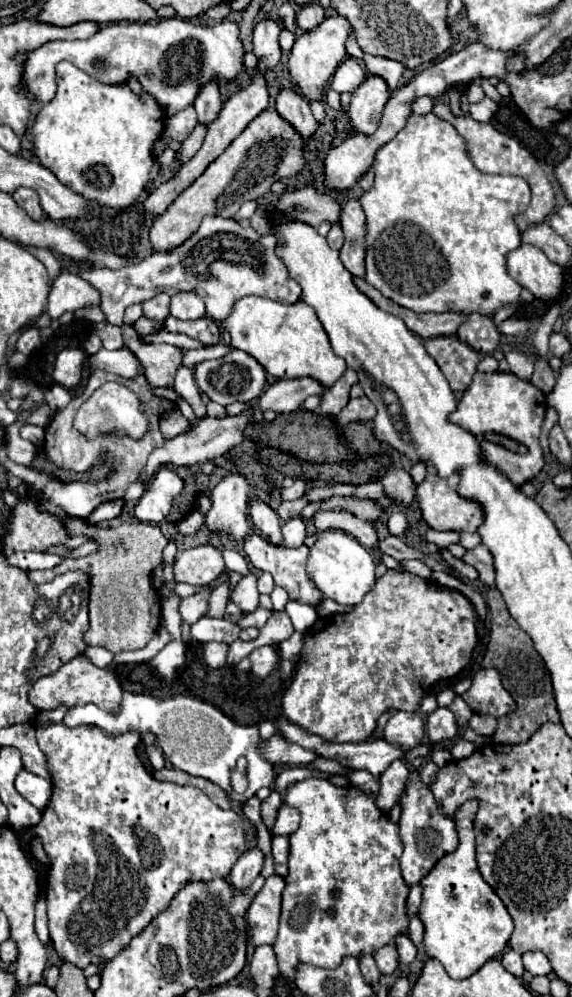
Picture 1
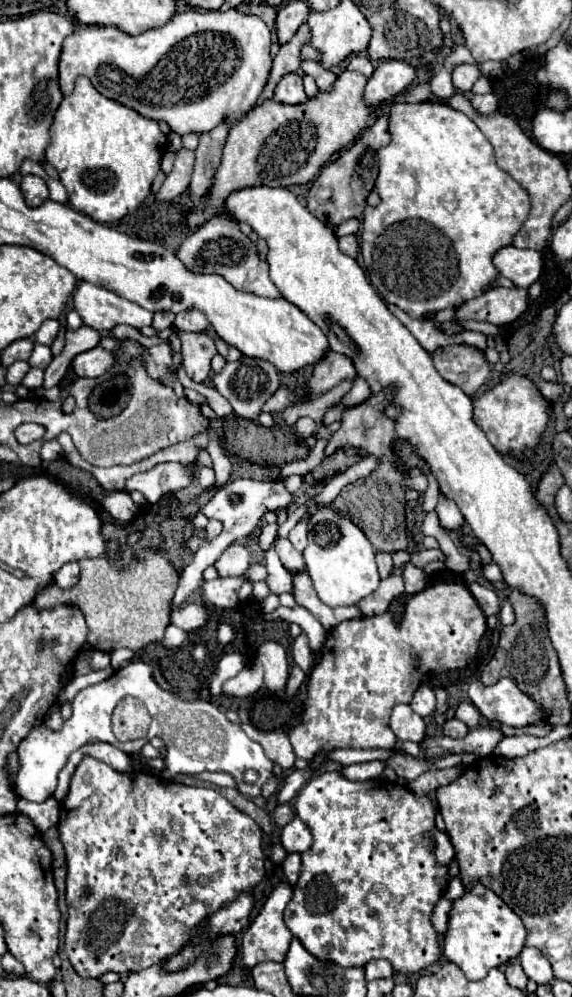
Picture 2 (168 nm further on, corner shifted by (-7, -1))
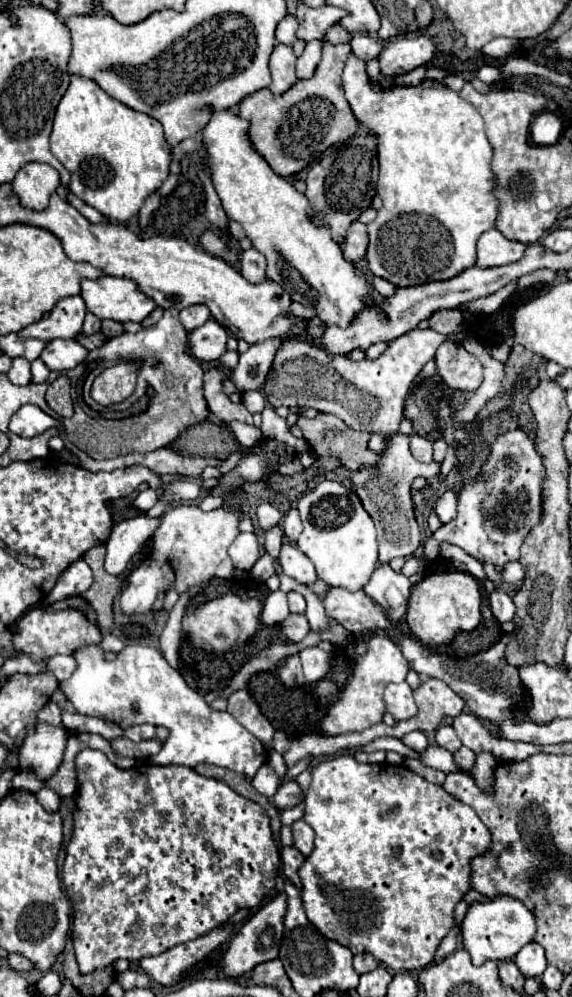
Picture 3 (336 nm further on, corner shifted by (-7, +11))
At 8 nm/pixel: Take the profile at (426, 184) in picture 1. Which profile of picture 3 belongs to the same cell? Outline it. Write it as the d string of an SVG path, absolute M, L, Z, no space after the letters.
M351 56L345 64L343 88L355 118L379 136L379 180L375 190L383 206L377 210L377 218L367 224L369 270L373 276L385 278L397 288L455 278L455 274L475 266L475 242L483 232L495 228L499 212L495 174L491 170L493 150L485 136L483 118L475 106L435 80L425 80L419 86L395 86L385 92L373 92L365 68L367 64L363 60Z

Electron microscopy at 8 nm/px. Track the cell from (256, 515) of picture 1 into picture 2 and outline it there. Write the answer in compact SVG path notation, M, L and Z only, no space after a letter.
M287 538L275 540L275 550L277 550L277 554L279 554L281 564L285 566L285 570L287 570L289 574L299 574L299 572L305 570L303 554L297 552L297 550L293 548L293 544L291 544Z

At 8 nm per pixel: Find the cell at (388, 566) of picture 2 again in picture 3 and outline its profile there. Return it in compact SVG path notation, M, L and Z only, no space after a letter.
M379 564L373 572L369 584L363 588L375 602L389 610L391 622L405 616L407 600L411 592L411 582L403 574L395 572L389 564Z

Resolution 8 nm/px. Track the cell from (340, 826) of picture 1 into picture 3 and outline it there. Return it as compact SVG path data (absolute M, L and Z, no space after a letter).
M341 754L315 764L311 778L303 820L315 830L315 848L299 868L301 900L309 922L325 938L347 946L353 954L369 952L393 972L429 966L439 942L453 928L455 904L471 888L469 860L491 846L489 830L471 806L403 766L361 764Z

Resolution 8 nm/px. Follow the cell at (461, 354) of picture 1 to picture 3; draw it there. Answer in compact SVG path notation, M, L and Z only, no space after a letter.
M449 342L441 344L435 354L435 362L439 376L451 388L473 392L483 382L481 362L473 354L469 354L461 344L453 344L453 352L449 350Z

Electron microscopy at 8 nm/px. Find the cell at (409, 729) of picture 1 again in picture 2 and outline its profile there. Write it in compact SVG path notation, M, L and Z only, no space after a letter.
M395 704L391 712L391 730L401 742L421 742L425 736L425 722L419 714L411 710L409 704Z

